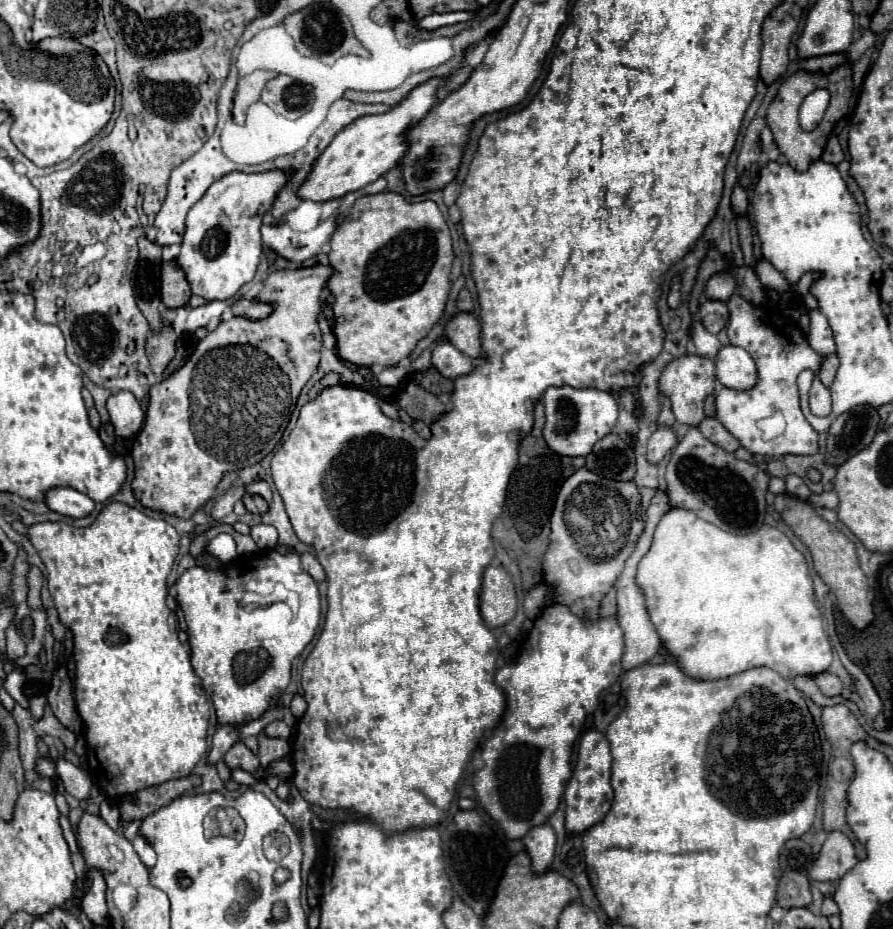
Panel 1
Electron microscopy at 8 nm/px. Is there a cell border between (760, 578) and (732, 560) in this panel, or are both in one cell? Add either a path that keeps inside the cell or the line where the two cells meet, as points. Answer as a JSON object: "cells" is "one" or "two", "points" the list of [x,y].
{"cells":"one","points":[[746,565]]}

